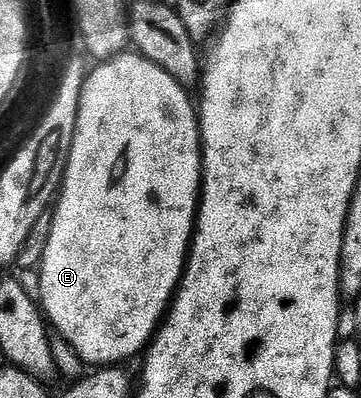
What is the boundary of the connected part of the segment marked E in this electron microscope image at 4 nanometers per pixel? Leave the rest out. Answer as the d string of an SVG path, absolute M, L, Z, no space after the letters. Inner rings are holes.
M137 53L115 55L97 64L94 72L85 76L85 83L79 97L78 120L75 123L73 143L68 148L70 160L65 160L66 180L60 184L60 198L53 208L51 236L48 237L38 275L40 306L48 320L49 326L62 334L62 339L86 363L94 365L118 365L121 359L130 359L149 344L157 332L172 300L178 290L178 284L186 270L188 252L192 236L196 230L198 205L202 190L202 141L200 138L200 119L196 107L190 104L187 88L181 87L164 69L148 61Z

